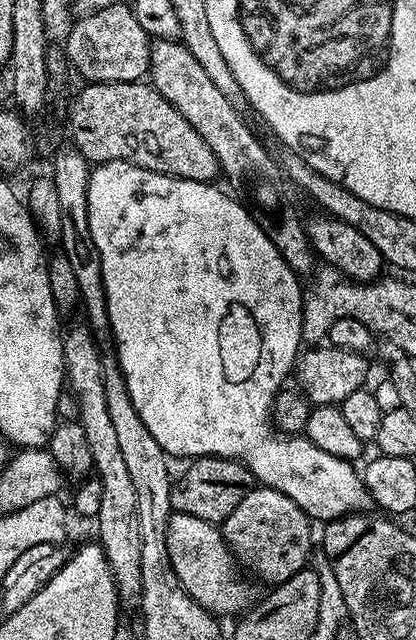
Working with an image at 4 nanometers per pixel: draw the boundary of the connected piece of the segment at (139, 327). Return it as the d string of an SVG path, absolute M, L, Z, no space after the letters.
M102 161L89 174L89 224L95 227L97 250L101 252L101 274L105 284L105 295L109 307L109 329L121 337L129 337L115 350L115 356L121 366L121 374L129 385L131 403L139 411L139 419L155 435L166 454L174 458L196 459L199 457L232 457L244 461L245 466L253 472L254 478L264 488L283 491L314 522L328 523L339 517L348 517L354 511L365 511L370 508L371 498L365 490L362 474L357 473L354 462L344 461L335 455L327 455L315 445L284 445L279 438L273 437L275 425L271 420L273 402L286 384L285 376L294 372L299 360L299 350L303 345L301 336L301 308L303 307L303 284L297 273L288 265L287 257L276 249L268 232L262 227L239 202L236 196L230 195L224 188L216 189L216 184L207 181L192 181L182 177L172 177L166 173L156 173L126 161Z

